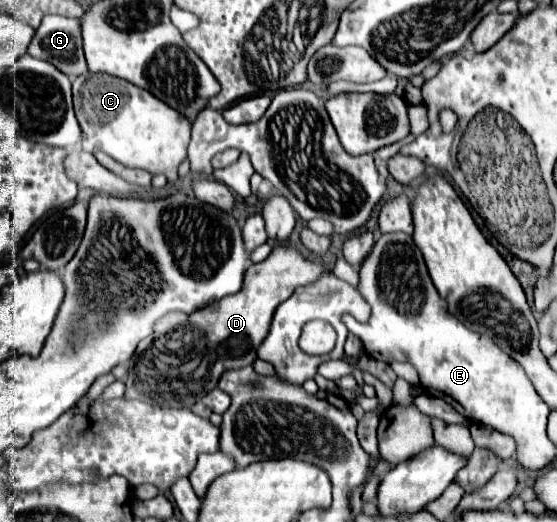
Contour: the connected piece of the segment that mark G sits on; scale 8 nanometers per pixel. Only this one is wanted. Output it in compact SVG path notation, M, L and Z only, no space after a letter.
M45 16L29 46L29 54L51 62L67 76L87 72L81 40L81 20L67 16Z

